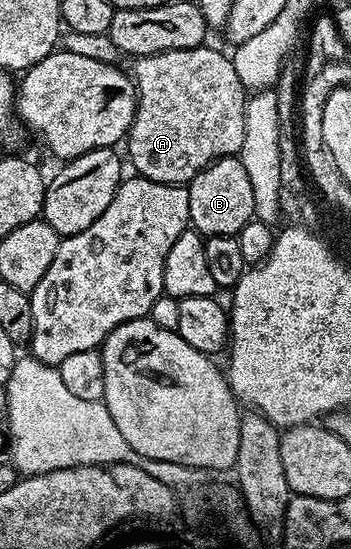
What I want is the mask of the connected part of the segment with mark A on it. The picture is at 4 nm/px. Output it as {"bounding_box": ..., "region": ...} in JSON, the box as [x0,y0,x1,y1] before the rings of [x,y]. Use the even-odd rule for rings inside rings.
{"bounding_box":[125,44,248,186],"region":[[[206,44],[192,49],[161,51],[148,57],[136,57],[130,76],[135,83],[137,100],[135,118],[125,138],[126,160],[136,174],[157,183],[186,186],[199,172],[219,157],[236,156],[245,143],[245,109],[248,90],[243,88],[241,79],[233,67],[230,56],[225,52],[207,49]]]}

